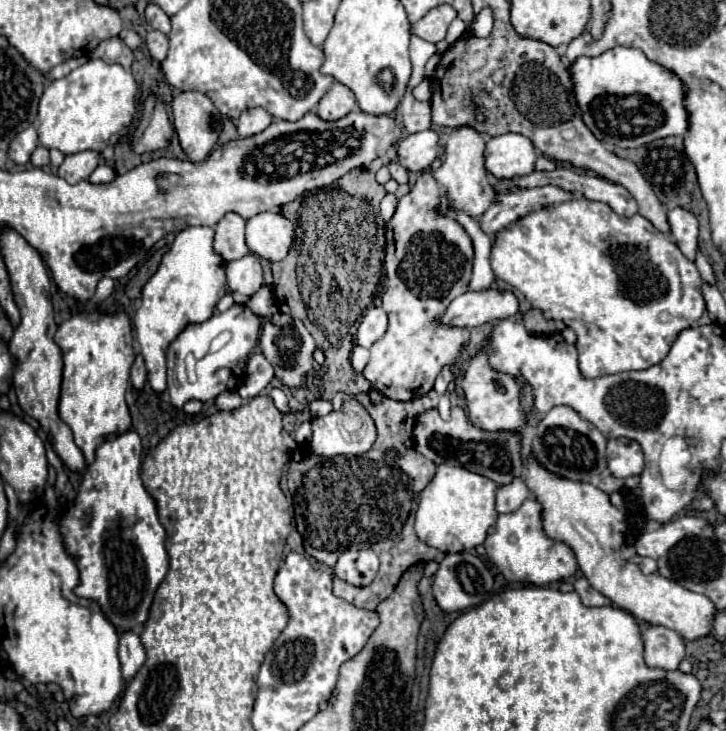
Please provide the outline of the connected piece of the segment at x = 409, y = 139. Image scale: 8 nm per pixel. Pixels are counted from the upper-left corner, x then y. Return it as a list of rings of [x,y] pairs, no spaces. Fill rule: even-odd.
[[[432,128],[406,136],[396,148],[396,160],[412,172],[428,170],[432,162],[442,156],[444,152],[438,148],[438,134]]]

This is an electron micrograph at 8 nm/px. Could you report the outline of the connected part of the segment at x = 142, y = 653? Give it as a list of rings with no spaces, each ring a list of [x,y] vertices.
[[[130,632],[130,634],[120,636],[118,658],[120,658],[120,668],[122,668],[122,678],[130,682],[146,660],[146,650],[142,650],[142,642],[138,634]]]

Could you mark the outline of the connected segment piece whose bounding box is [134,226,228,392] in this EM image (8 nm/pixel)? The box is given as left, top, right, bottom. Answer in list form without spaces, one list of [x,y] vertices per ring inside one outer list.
[[[188,226],[174,238],[156,274],[142,288],[142,306],[134,314],[136,340],[146,360],[148,382],[156,392],[166,390],[166,346],[190,322],[204,322],[212,316],[216,302],[226,294],[226,262],[212,248],[214,230],[210,226]]]

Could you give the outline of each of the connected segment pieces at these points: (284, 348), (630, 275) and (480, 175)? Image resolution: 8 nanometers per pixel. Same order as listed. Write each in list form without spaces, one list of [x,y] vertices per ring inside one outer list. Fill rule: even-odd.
[[[286,314],[272,316],[268,322],[262,326],[262,336],[260,336],[260,348],[262,354],[266,356],[268,362],[272,362],[276,378],[282,382],[282,386],[290,390],[298,390],[302,386],[304,376],[312,370],[312,354],[316,350],[316,342],[312,334],[306,330],[302,320],[296,320]]]
[[[578,198],[578,200],[570,200],[570,202],[562,202],[562,204],[552,204],[552,206],[544,206],[538,210],[528,212],[526,216],[520,216],[518,220],[514,220],[510,226],[502,228],[496,232],[496,238],[492,242],[492,252],[490,252],[490,264],[492,264],[492,272],[496,274],[496,278],[504,280],[506,284],[510,284],[512,288],[520,290],[526,300],[532,304],[532,308],[542,310],[542,314],[546,318],[552,320],[560,320],[564,322],[568,328],[572,328],[576,332],[576,350],[578,350],[578,368],[582,372],[584,378],[598,378],[598,376],[606,376],[606,374],[616,374],[616,372],[624,372],[624,370],[646,370],[654,364],[658,364],[670,350],[670,346],[674,344],[676,336],[690,328],[694,322],[698,322],[698,318],[706,312],[706,304],[704,298],[700,294],[700,286],[702,286],[702,278],[700,272],[696,268],[694,262],[686,260],[684,254],[678,250],[678,246],[660,230],[656,230],[644,216],[634,214],[630,218],[616,214],[608,204],[604,202],[594,202],[588,198]]]
[[[458,126],[452,130],[452,134],[446,136],[446,156],[440,168],[432,172],[436,182],[444,186],[444,198],[450,198],[454,208],[464,210],[470,216],[482,216],[496,194],[492,184],[488,182],[488,172],[484,166],[484,146],[486,140],[482,132],[472,126]]]

